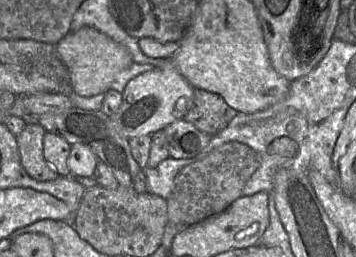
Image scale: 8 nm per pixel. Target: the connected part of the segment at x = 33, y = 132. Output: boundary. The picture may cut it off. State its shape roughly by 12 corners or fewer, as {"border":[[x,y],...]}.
{"border":[[37,120],[16,136],[20,160],[30,177],[59,177],[43,155],[46,130]]}

